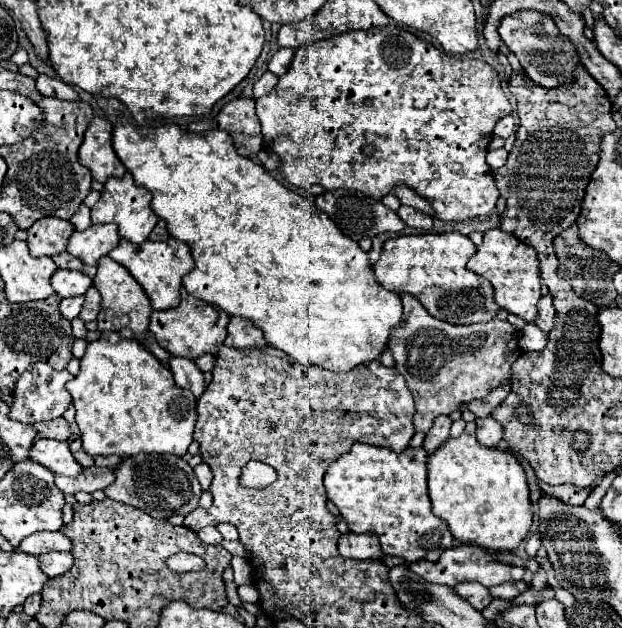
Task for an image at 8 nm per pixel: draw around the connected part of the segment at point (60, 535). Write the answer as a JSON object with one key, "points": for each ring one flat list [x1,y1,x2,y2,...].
{"points":[[36,532,22,540,20,550,32,556,40,556,46,552,70,552,72,540,64,532]]}

